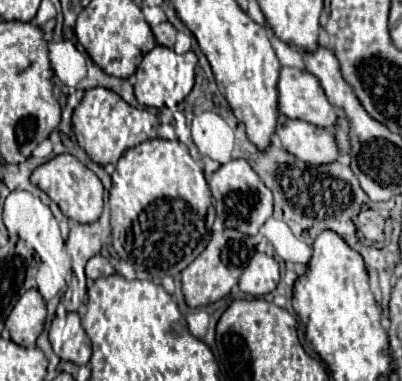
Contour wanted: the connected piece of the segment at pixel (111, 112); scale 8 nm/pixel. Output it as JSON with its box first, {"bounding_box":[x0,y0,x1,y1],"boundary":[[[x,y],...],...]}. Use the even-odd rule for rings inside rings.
{"bounding_box":[73,88,159,164],"boundary":[[[91,88],[85,92],[81,104],[73,112],[73,134],[79,146],[89,154],[95,164],[117,162],[127,148],[133,148],[145,140],[157,138],[159,118],[149,110],[139,110],[129,106],[121,96],[109,92],[107,88]]]}

